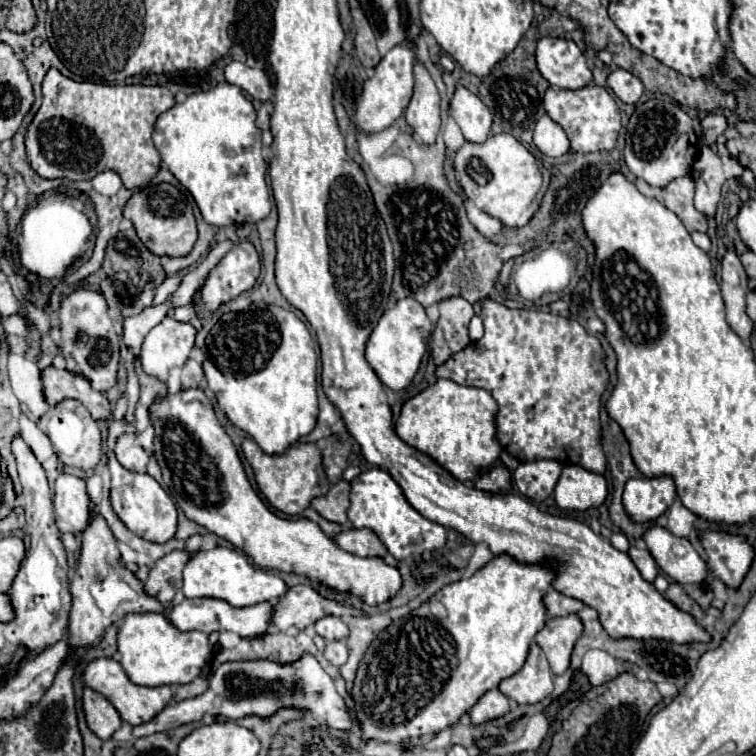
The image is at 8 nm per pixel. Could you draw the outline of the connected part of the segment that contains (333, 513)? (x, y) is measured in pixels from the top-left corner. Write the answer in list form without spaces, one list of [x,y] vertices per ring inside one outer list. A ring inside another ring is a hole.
[[[341,479],[339,483],[335,483],[329,489],[327,495],[313,499],[311,507],[315,511],[319,511],[325,519],[345,525],[347,523],[347,509],[349,509],[349,493],[351,493],[351,483]]]

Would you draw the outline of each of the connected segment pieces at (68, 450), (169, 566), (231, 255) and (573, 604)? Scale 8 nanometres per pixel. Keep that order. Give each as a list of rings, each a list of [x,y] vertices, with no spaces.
[[[65,399],[65,403],[59,403],[47,415],[43,415],[39,425],[47,433],[47,437],[51,439],[61,463],[71,465],[71,467],[79,467],[83,471],[95,469],[99,465],[101,453],[103,453],[101,431],[97,427],[97,423],[93,421],[93,417],[89,415],[89,411],[81,403],[77,403],[75,399]]]
[[[171,551],[155,561],[155,567],[149,571],[143,591],[149,597],[155,597],[161,605],[169,605],[175,593],[181,589],[181,571],[189,559],[187,551]]]
[[[237,243],[219,265],[209,273],[203,285],[203,311],[217,311],[223,303],[249,291],[261,273],[259,253],[249,243]]]
[[[549,589],[547,597],[545,597],[545,605],[547,605],[547,613],[551,617],[561,617],[561,615],[571,615],[571,613],[579,613],[583,609],[583,603],[579,599],[567,597],[555,589]]]

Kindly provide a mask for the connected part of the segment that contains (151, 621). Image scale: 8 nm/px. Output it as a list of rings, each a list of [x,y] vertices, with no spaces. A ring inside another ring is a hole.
[[[133,613],[125,615],[125,623],[117,633],[117,647],[121,665],[135,685],[159,687],[191,683],[211,655],[209,641],[201,631],[177,631],[161,613]]]

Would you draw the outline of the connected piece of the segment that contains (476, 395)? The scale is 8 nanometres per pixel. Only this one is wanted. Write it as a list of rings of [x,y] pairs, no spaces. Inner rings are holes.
[[[437,379],[433,385],[403,403],[395,421],[395,431],[399,439],[429,455],[455,479],[471,481],[481,469],[491,467],[501,453],[501,445],[495,437],[493,415],[497,415],[497,403],[489,391],[459,385],[451,379]]]

